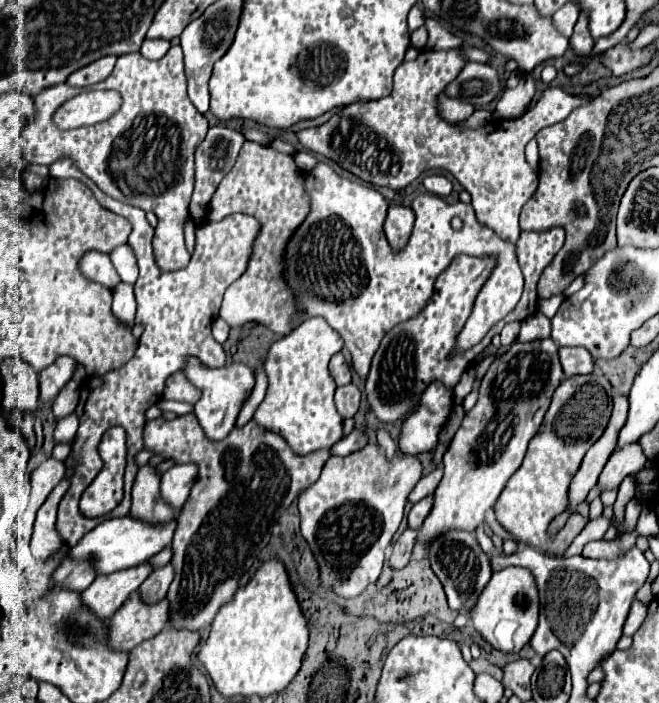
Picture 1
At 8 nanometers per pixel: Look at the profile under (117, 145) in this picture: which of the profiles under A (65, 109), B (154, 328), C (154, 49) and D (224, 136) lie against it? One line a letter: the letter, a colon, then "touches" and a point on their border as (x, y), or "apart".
A: touches (90, 124)
B: touches (96, 184)
C: touches (157, 59)
D: touches (194, 172)

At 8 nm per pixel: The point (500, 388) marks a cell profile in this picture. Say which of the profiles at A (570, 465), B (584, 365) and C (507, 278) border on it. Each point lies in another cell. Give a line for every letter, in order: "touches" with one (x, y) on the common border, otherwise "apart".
A: touches (529, 443)
B: touches (560, 362)
C: apart

